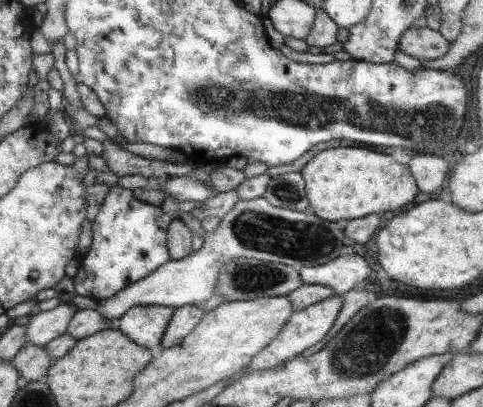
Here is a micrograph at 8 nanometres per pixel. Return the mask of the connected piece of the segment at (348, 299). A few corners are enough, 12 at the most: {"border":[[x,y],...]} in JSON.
{"border":[[359,287],[342,293],[342,306],[323,339],[303,350],[307,357],[323,349],[359,309],[368,304]]}

